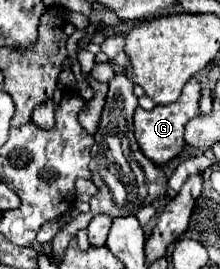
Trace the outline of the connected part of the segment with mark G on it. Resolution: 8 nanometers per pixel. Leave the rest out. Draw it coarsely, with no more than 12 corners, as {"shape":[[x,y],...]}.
{"shape":[[192,78],[174,104],[134,112],[134,136],[154,164],[184,150],[184,124],[200,114]]}

